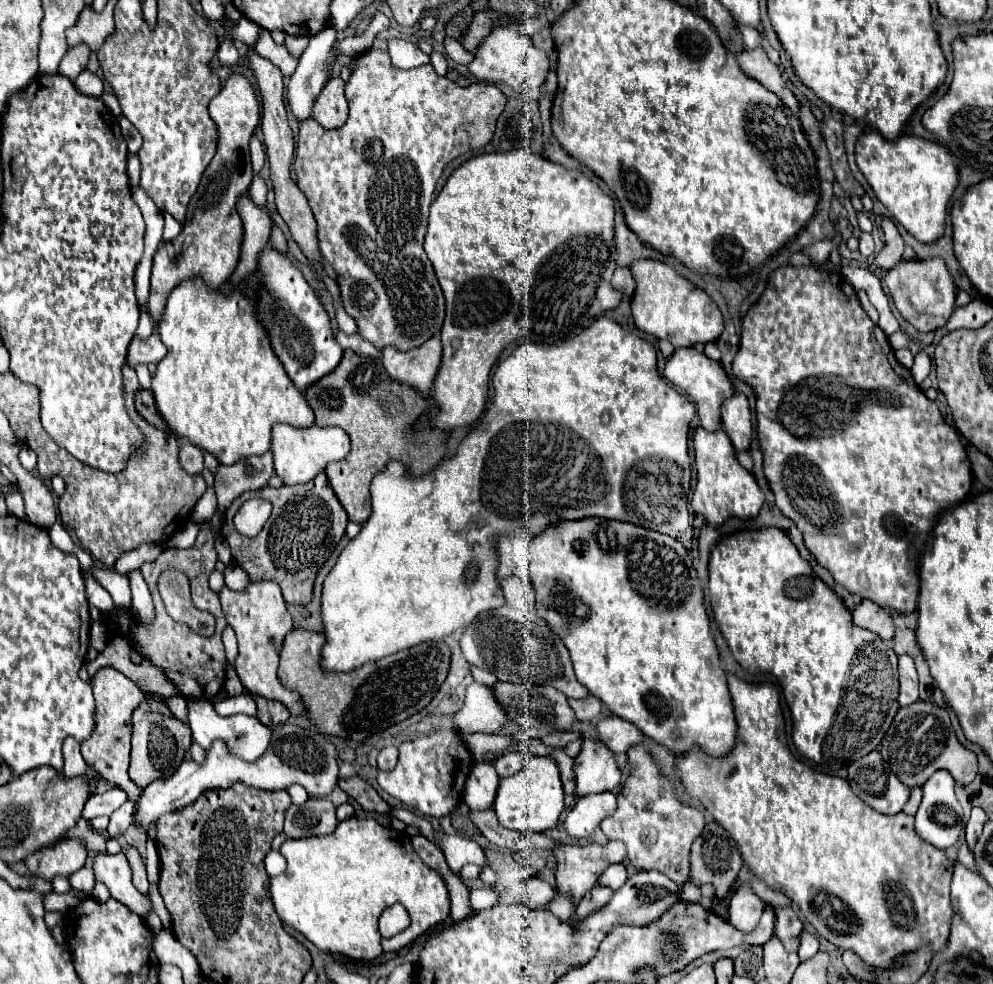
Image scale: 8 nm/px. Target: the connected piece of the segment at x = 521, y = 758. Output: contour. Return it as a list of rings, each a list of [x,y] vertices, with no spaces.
[[[508,751],[494,761],[494,767],[496,767],[500,777],[506,777],[506,775],[518,773],[524,767],[526,759],[528,759],[528,755],[522,753],[522,751]]]

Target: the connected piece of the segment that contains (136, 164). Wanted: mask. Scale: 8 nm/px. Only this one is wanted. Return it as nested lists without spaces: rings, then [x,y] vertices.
[[[128,155],[128,179],[130,179],[130,185],[138,185],[138,179],[140,179],[140,161],[136,155]]]

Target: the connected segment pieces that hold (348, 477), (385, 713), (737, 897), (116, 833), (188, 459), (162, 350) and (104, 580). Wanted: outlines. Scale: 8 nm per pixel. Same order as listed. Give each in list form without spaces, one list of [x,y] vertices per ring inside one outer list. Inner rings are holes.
[[[348,349],[344,351],[338,367],[312,383],[304,391],[304,397],[316,415],[316,423],[334,423],[352,439],[350,455],[344,461],[326,467],[326,475],[344,511],[348,513],[348,519],[354,523],[362,525],[370,517],[370,483],[390,461],[406,463],[410,477],[418,477],[438,465],[446,453],[444,433],[426,429],[420,431],[416,439],[410,435],[412,423],[430,409],[430,397],[422,397],[418,391],[390,381],[380,359],[358,357]]]
[[[290,631],[280,649],[278,679],[286,689],[300,695],[306,717],[320,733],[356,743],[422,711],[444,683],[450,663],[450,651],[444,643],[426,643],[366,663],[350,673],[326,673],[318,665],[322,645],[322,633]]]
[[[738,887],[738,891],[730,899],[728,923],[742,933],[750,933],[758,925],[764,907],[766,905],[750,887]]]
[[[128,799],[118,811],[112,813],[110,825],[106,829],[110,839],[120,839],[120,835],[124,835],[124,831],[132,825],[132,811],[134,811],[134,801]]]
[[[188,441],[180,443],[180,465],[188,475],[198,475],[202,473],[204,465],[202,465],[202,451],[194,445],[190,445]]]
[[[158,335],[150,337],[150,339],[146,341],[146,347],[148,347],[148,353],[140,359],[142,363],[158,363],[158,361],[164,359],[164,355],[166,355],[166,345],[160,341]]]
[[[90,567],[88,575],[98,581],[114,599],[116,607],[128,607],[130,605],[130,585],[128,585],[128,577],[110,571],[110,569],[102,569],[102,567]]]

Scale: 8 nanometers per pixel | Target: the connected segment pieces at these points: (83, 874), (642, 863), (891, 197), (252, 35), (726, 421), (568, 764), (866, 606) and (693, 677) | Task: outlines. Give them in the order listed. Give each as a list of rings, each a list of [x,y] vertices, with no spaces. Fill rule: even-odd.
[[[84,865],[80,871],[76,871],[70,877],[70,887],[76,889],[76,891],[90,893],[92,891],[92,885],[94,885],[94,873],[92,873],[92,867],[90,865]]]
[[[644,745],[628,749],[630,776],[616,795],[616,813],[602,821],[600,829],[608,839],[622,841],[628,851],[628,861],[640,871],[658,871],[682,885],[690,873],[690,847],[704,829],[704,813],[684,805],[668,779],[658,773]]]
[[[864,131],[856,141],[856,165],[884,207],[920,243],[936,241],[944,233],[946,207],[958,183],[958,169],[946,147],[916,135],[888,141],[878,131]]]
[[[222,19],[226,31],[232,35],[232,39],[236,41],[242,41],[242,43],[248,43],[248,45],[254,45],[256,39],[258,39],[258,31],[260,27],[256,23],[252,23],[250,19],[240,19],[236,23],[232,23],[230,19]]]
[[[734,393],[722,403],[722,427],[738,451],[748,449],[752,439],[752,417],[746,395]]]
[[[552,749],[550,753],[550,759],[554,759],[558,763],[558,771],[562,775],[562,785],[564,785],[564,791],[568,795],[574,795],[574,761],[560,749]]]
[[[864,599],[860,605],[856,605],[852,611],[852,617],[856,627],[872,631],[880,635],[884,641],[890,641],[894,637],[894,625],[892,625],[890,613],[870,599]]]
[[[598,517],[576,519],[576,521],[564,519],[562,523],[552,523],[550,527],[546,527],[546,531],[542,531],[530,539],[528,577],[532,579],[534,589],[536,589],[536,611],[542,619],[546,619],[550,629],[564,641],[566,649],[570,651],[578,681],[592,695],[596,695],[614,715],[634,723],[644,735],[648,735],[650,739],[668,747],[674,753],[686,753],[694,743],[698,743],[702,747],[702,751],[706,751],[712,757],[722,757],[732,749],[734,739],[736,739],[736,719],[734,719],[730,693],[726,687],[726,675],[724,675],[720,659],[718,659],[718,649],[716,649],[714,637],[710,635],[710,623],[708,623],[708,615],[704,609],[702,585],[700,585],[698,575],[692,567],[688,551],[682,547],[682,543],[678,543],[670,535],[642,529],[642,527],[632,525],[632,523],[598,519]]]

